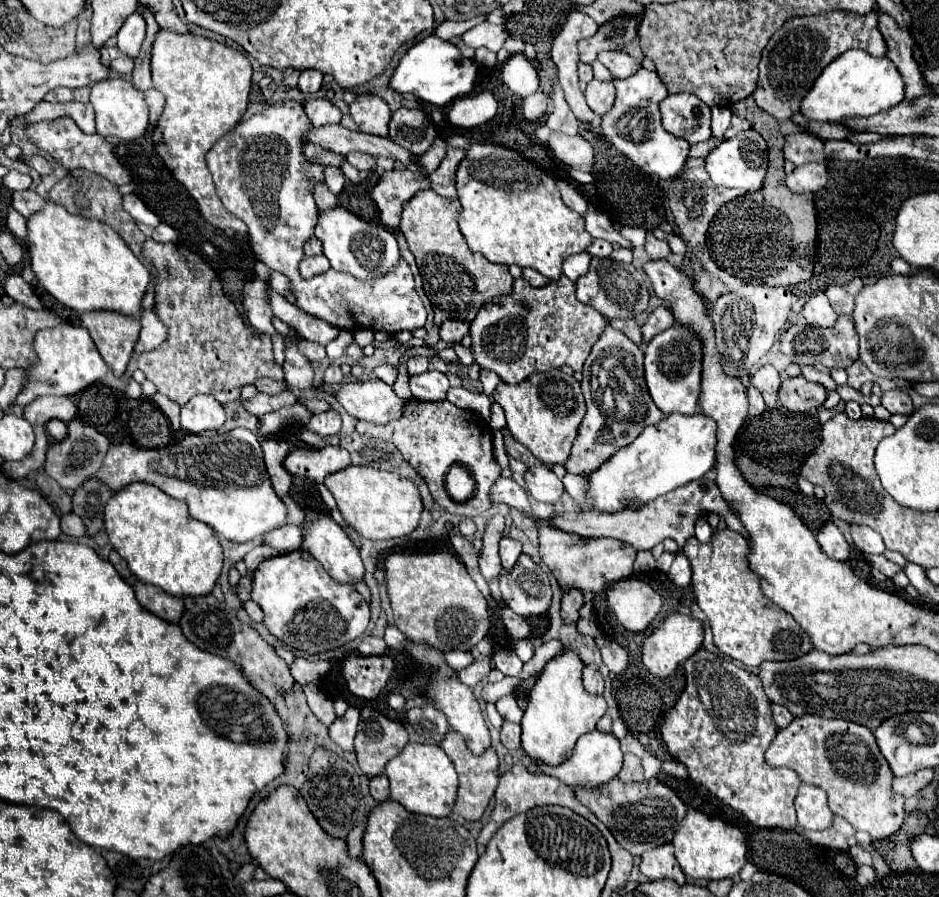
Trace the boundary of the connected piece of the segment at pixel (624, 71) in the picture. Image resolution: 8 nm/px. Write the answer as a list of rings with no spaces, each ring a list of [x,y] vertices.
[[[603,51],[599,55],[599,61],[613,73],[615,79],[627,79],[639,69],[635,59],[629,57],[625,51]]]

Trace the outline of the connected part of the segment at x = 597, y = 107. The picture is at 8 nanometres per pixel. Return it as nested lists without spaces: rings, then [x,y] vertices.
[[[593,79],[593,81],[587,85],[585,99],[587,99],[591,111],[597,113],[599,117],[603,117],[605,111],[609,111],[609,107],[613,107],[615,87],[613,87],[613,83],[601,83],[601,81]]]

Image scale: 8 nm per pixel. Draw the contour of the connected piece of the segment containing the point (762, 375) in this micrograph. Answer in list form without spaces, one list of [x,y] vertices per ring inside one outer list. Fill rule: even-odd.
[[[773,365],[759,367],[749,377],[749,383],[761,391],[767,407],[775,407],[775,403],[777,403],[777,391],[781,387],[781,375],[779,375],[779,371]]]

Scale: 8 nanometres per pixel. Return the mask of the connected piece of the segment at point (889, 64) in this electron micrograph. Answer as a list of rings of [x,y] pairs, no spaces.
[[[851,49],[839,55],[835,61],[831,61],[823,69],[823,75],[815,79],[805,99],[801,99],[799,115],[811,121],[825,123],[841,123],[847,117],[871,117],[899,105],[905,95],[903,89],[905,83],[893,61],[885,57],[877,59],[861,49]]]

